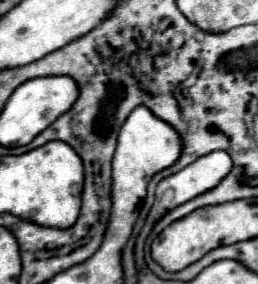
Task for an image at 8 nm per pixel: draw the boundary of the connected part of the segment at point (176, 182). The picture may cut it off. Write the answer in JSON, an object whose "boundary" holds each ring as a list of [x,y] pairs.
{"boundary":[[[216,150],[216,152],[210,152],[210,154],[206,154],[206,156],[198,158],[198,160],[194,160],[194,162],[192,162],[190,166],[186,166],[184,170],[172,174],[172,176],[168,176],[168,178],[164,178],[164,180],[158,184],[158,188],[156,188],[156,202],[154,202],[154,206],[152,206],[152,212],[148,214],[148,224],[146,224],[146,226],[152,228],[152,224],[154,224],[156,220],[160,220],[160,218],[168,212],[168,208],[176,208],[176,206],[180,206],[180,204],[184,204],[184,202],[196,198],[198,194],[204,194],[206,190],[218,186],[220,180],[222,180],[230,170],[232,170],[230,154],[224,152],[224,150]]]}

